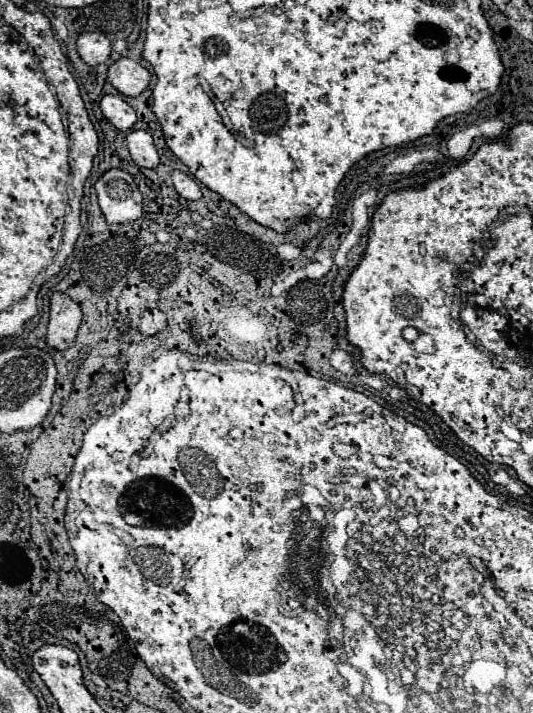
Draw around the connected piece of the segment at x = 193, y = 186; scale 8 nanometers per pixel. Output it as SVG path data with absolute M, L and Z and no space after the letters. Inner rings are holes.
M175 171L175 173L173 173L173 185L175 185L175 191L177 191L183 199L187 199L187 201L195 201L195 199L201 197L199 183L197 183L191 175L187 175L187 173L183 173L183 171Z

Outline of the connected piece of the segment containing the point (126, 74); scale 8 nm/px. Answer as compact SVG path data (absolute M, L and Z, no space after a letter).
M121 57L107 71L107 81L125 97L143 93L151 81L151 73L137 61Z

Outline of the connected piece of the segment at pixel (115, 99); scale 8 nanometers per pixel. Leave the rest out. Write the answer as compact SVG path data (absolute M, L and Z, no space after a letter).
M105 95L101 99L101 113L103 117L117 129L117 131L127 131L135 125L137 117L133 107L121 97L121 95Z

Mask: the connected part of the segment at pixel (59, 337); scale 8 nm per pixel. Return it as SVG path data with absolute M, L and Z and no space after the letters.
M63 293L51 295L51 319L47 329L47 345L55 351L65 351L75 341L81 323L81 309Z

